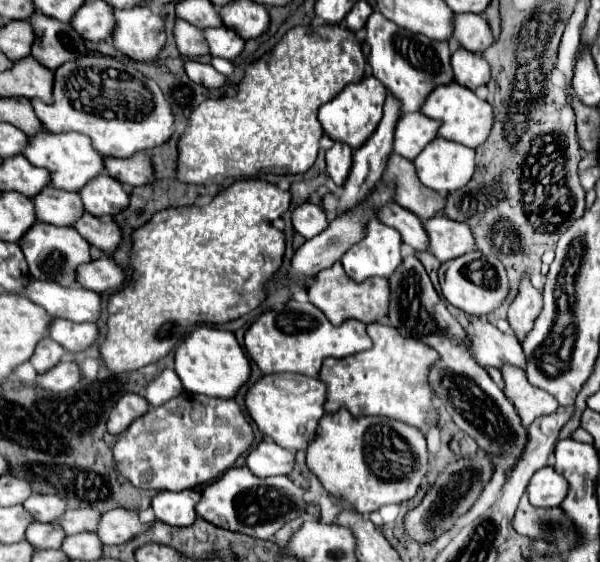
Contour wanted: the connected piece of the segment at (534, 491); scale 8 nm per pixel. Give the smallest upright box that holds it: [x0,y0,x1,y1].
[527,466,567,508]

